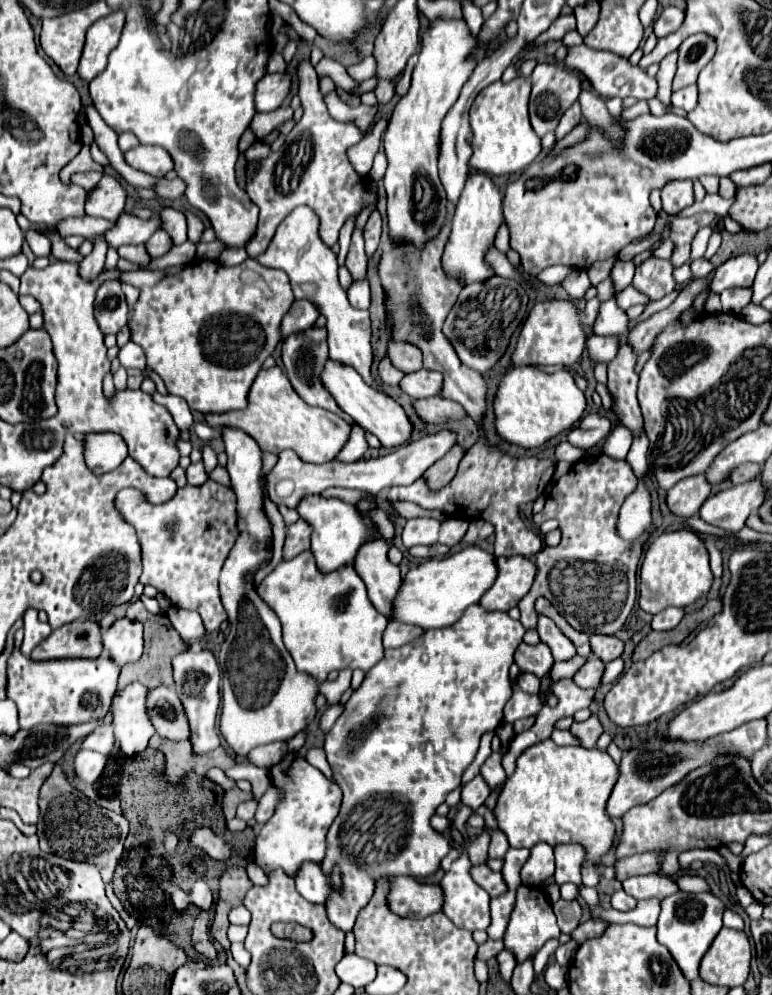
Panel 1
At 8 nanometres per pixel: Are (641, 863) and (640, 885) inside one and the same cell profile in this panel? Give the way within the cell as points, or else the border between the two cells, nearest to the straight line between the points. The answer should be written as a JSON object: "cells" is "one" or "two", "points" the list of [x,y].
{"cells":"two","points":[[621,883],[624,880],[631,878],[632,876],[646,875],[649,873],[659,873]]}

